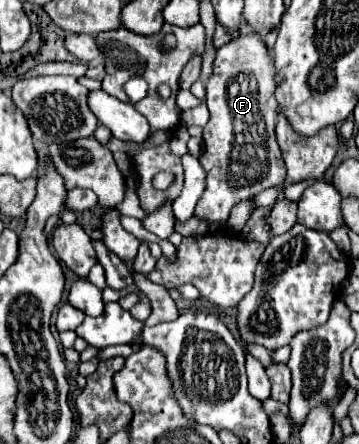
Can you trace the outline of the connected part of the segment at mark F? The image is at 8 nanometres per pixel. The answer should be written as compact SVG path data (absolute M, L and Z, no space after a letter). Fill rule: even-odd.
M240 34L216 52L212 76L206 84L206 106L210 110L210 120L204 126L204 148L200 154L200 164L204 166L208 178L206 190L194 210L196 216L206 218L208 222L226 222L234 204L284 182L284 160L274 134L278 116L278 102L274 98L274 90L274 60L258 34Z

